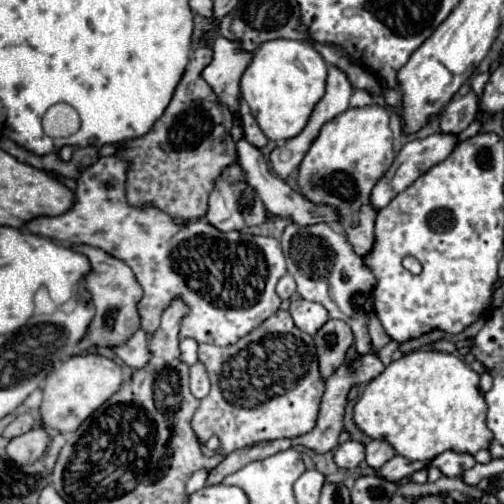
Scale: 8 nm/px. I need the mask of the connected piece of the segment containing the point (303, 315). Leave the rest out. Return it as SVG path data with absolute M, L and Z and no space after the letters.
M292 299L288 311L290 311L296 327L308 335L314 335L328 321L328 311L320 303Z

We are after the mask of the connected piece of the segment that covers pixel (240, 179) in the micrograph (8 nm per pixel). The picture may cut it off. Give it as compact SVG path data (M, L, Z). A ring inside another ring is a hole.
M236 159L228 167L224 167L222 175L216 179L206 219L222 231L234 231L234 229L242 231L244 229L242 197L246 187L248 187L246 173L240 167L240 161Z

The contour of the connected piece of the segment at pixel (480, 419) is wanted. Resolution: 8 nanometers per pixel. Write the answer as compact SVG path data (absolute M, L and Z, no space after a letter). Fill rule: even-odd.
M432 349L415 350L392 361L366 385L362 397L354 405L354 423L364 435L388 441L398 455L412 461L428 461L448 449L474 455L476 451L486 449L492 441L492 431L486 427L488 407L478 383L480 375L474 373L461 357Z

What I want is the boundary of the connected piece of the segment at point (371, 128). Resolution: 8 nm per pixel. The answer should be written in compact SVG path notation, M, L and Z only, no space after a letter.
M368 105L368 107L348 109L342 115L334 117L332 121L324 123L320 135L314 139L312 147L308 149L298 167L300 193L314 205L330 205L338 211L344 235L348 237L348 243L352 245L356 255L364 257L374 245L374 221L378 209L372 205L370 193L374 185L380 181L380 177L390 169L392 161L394 161L394 151L392 151L392 131L388 125L388 111L380 105Z

